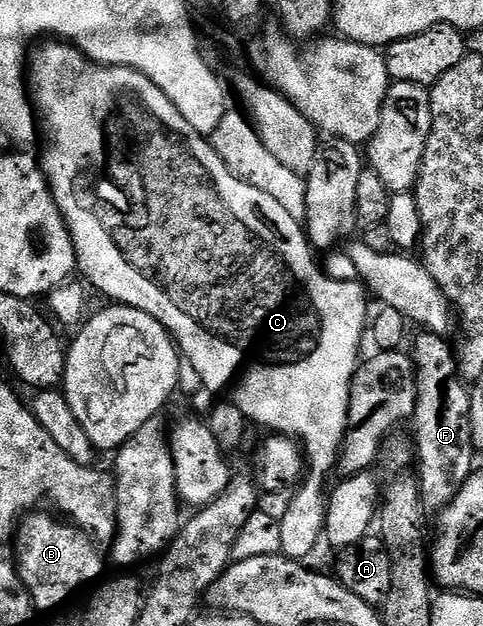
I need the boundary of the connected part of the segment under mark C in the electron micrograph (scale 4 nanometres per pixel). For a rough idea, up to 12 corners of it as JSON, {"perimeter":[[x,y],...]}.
{"perimeter":[[29,53],[86,284],[301,442],[325,533],[362,281],[141,71]]}

